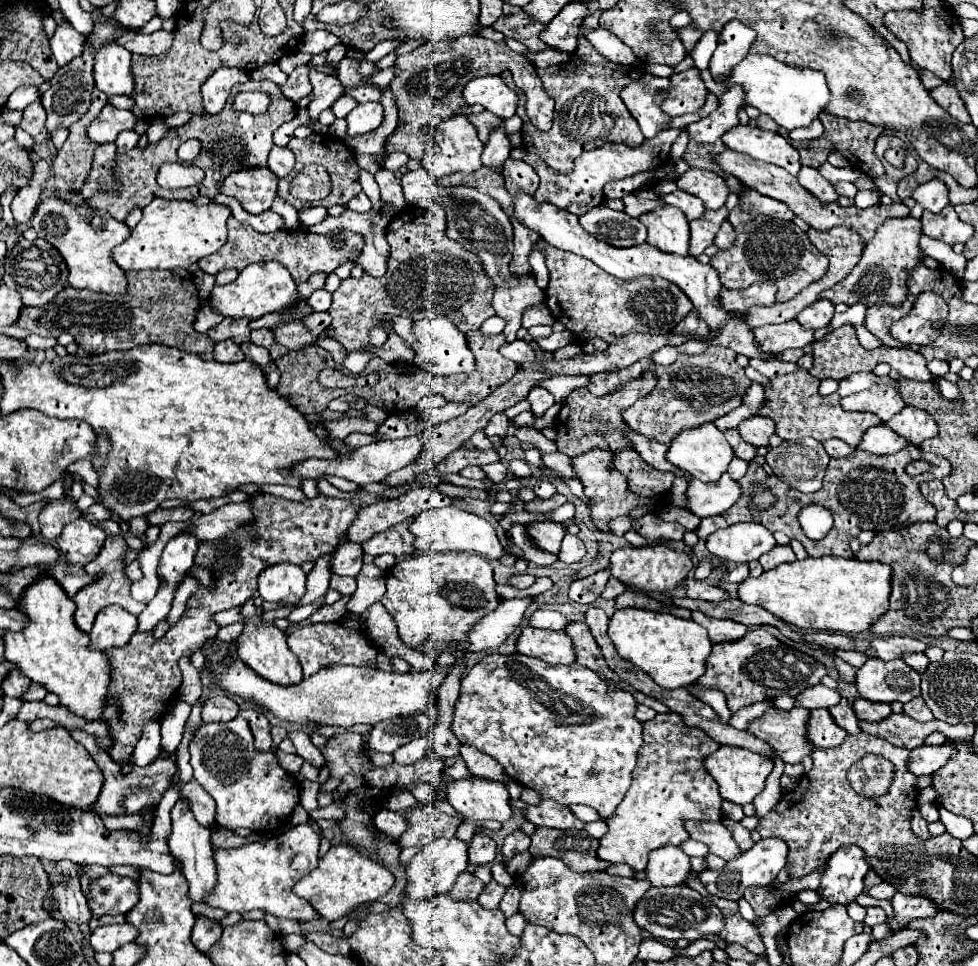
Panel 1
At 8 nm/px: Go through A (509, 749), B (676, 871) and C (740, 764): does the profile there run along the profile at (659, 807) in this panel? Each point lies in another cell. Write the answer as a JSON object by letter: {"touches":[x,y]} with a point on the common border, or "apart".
{"A":{"touches":[631,774]},"B":{"touches":[658,848]},"C":{"touches":[710,774]}}

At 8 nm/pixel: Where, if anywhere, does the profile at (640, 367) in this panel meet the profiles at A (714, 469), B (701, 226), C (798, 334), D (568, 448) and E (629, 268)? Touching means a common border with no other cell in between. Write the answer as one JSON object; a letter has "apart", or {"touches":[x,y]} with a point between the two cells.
{"A":{"touches":[687,430]},"B":"apart","C":"apart","D":{"touches":[624,385]},"E":{"touches":[725,346]}}

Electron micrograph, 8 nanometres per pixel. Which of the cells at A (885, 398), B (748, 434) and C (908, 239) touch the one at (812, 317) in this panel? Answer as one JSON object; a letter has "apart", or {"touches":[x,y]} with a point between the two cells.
{"A":"apart","B":"apart","C":{"touches":[828,300]}}

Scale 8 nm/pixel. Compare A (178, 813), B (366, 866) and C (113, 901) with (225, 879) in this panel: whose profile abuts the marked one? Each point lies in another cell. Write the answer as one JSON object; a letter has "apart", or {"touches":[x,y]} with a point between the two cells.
{"A":{"touches":[216,876]},"B":{"touches":[302,896]},"C":"apart"}

